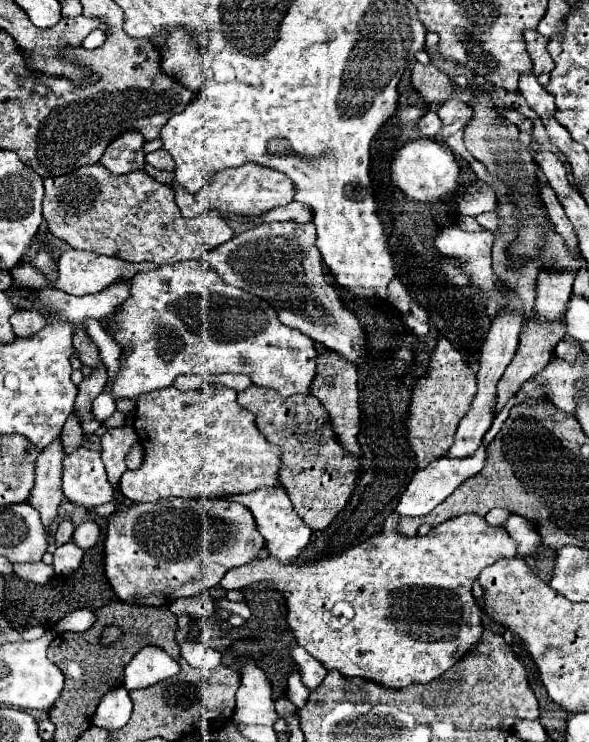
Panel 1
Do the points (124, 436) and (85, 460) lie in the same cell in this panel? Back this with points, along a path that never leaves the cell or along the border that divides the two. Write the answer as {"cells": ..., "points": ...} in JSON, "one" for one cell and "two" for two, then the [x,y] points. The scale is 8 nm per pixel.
{"cells":"two","points":[[101,452],[101,458],[103,461],[103,465],[105,465],[107,477],[110,483],[112,484],[112,488],[114,489],[113,502]]}

